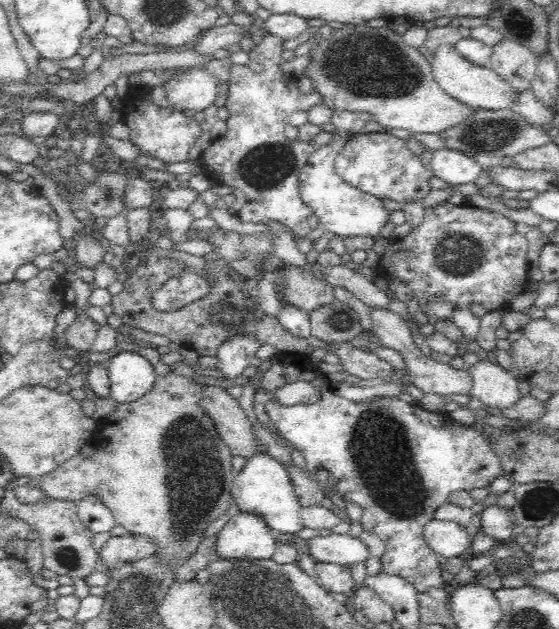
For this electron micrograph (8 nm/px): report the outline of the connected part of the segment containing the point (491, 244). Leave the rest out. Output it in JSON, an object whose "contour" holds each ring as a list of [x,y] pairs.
{"contour":[[[442,202],[435,207],[426,208],[423,224],[420,225],[416,231],[404,237],[402,240],[395,240],[391,245],[390,249],[381,257],[381,264],[386,267],[386,271],[390,273],[392,279],[396,279],[397,284],[388,285],[390,289],[395,293],[398,299],[407,302],[409,296],[413,295],[418,299],[420,309],[426,311],[426,305],[428,301],[439,301],[448,302],[457,305],[460,308],[471,309],[472,305],[482,305],[485,313],[492,313],[493,311],[508,311],[510,310],[510,305],[514,303],[516,297],[520,297],[523,293],[527,291],[528,284],[530,283],[528,279],[528,272],[531,267],[529,264],[529,259],[527,258],[529,252],[529,242],[526,237],[522,236],[518,232],[518,222],[513,222],[510,218],[502,215],[502,213],[494,210],[487,210],[478,208],[476,206],[471,206],[469,204],[463,206],[455,206],[449,202]]]}

